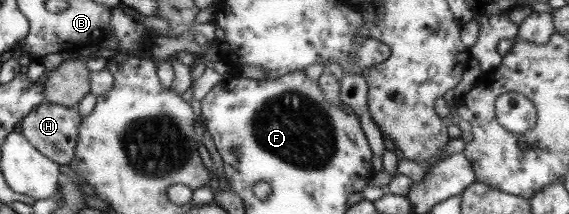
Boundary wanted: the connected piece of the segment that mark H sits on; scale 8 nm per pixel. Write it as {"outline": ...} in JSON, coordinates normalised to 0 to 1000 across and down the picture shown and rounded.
{"outline":[[[76,472],[63,505],[56,505],[30,584],[30,607],[42,650],[53,668],[70,720],[76,720],[100,771],[120,771],[130,729],[130,682],[135,668],[135,631],[142,542],[134,500],[116,505],[102,486],[88,486]]]}

